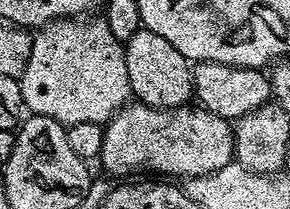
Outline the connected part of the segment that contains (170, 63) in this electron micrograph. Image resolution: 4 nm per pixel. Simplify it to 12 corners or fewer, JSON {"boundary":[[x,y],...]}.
{"boundary":[[144,26],[124,41],[130,93],[153,108],[193,96],[190,61]]}

